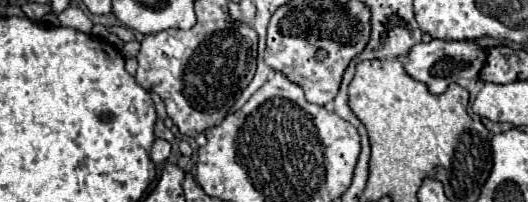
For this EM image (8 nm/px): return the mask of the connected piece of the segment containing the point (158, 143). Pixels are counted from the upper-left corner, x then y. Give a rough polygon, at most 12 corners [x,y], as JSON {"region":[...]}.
{"region":[[156,138],[150,148],[154,164],[170,156],[170,142]]}

